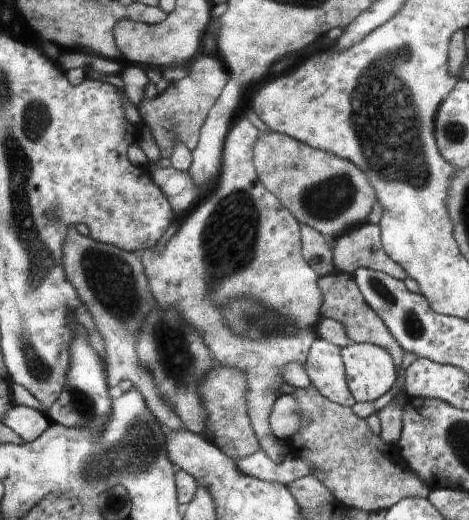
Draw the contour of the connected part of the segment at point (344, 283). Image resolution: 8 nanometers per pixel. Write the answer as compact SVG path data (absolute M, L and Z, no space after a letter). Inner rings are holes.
M332 272L331 274L320 277L320 288L323 293L322 317L332 318L341 321L345 325L347 334L351 343L368 342L377 346L382 346L393 356L398 371L402 363L402 355L405 351L398 345L398 342L392 337L386 324L374 313L374 310L364 301L352 274L343 274L342 272Z

